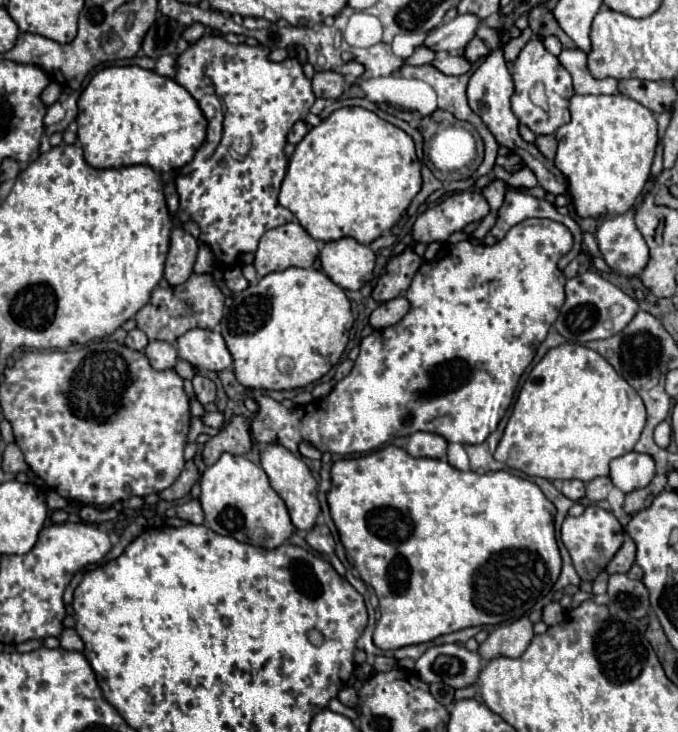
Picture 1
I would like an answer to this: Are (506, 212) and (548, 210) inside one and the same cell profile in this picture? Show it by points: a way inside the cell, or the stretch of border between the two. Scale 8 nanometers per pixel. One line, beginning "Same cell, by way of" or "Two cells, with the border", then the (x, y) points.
Same cell, by way of (527, 208)

